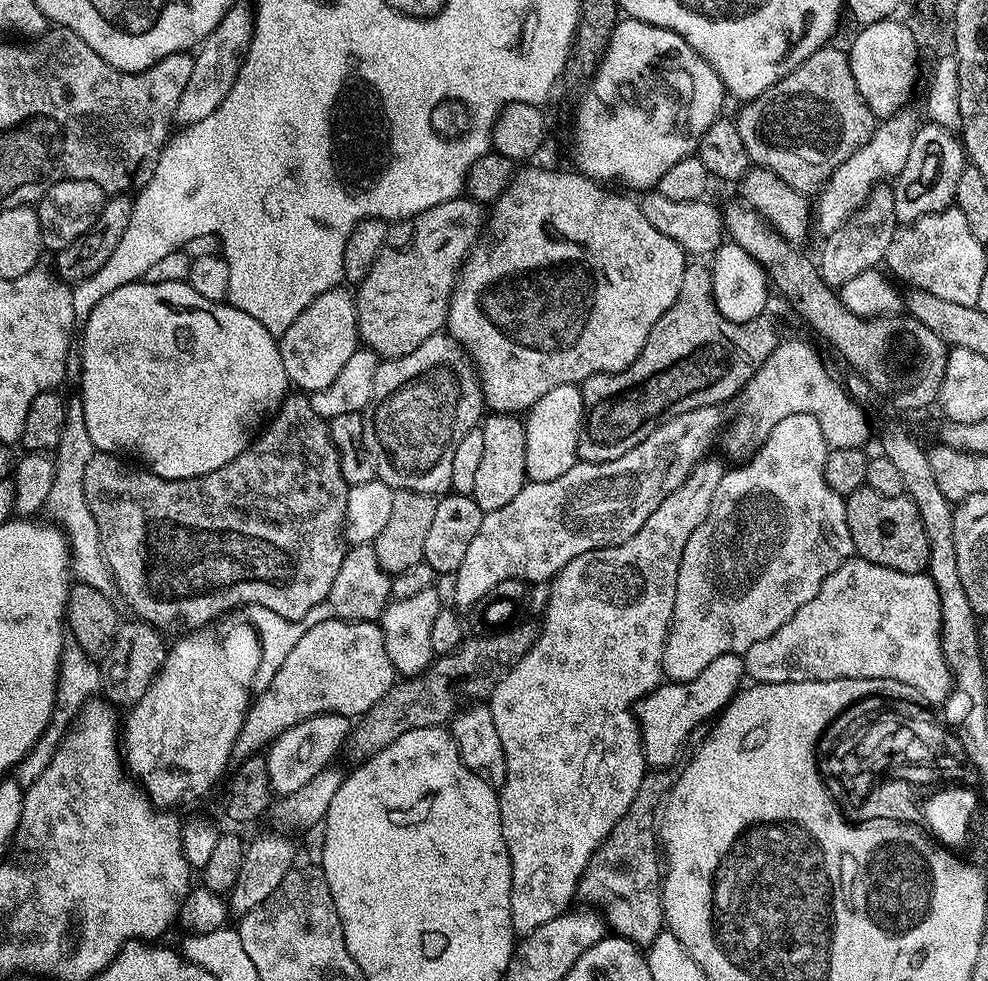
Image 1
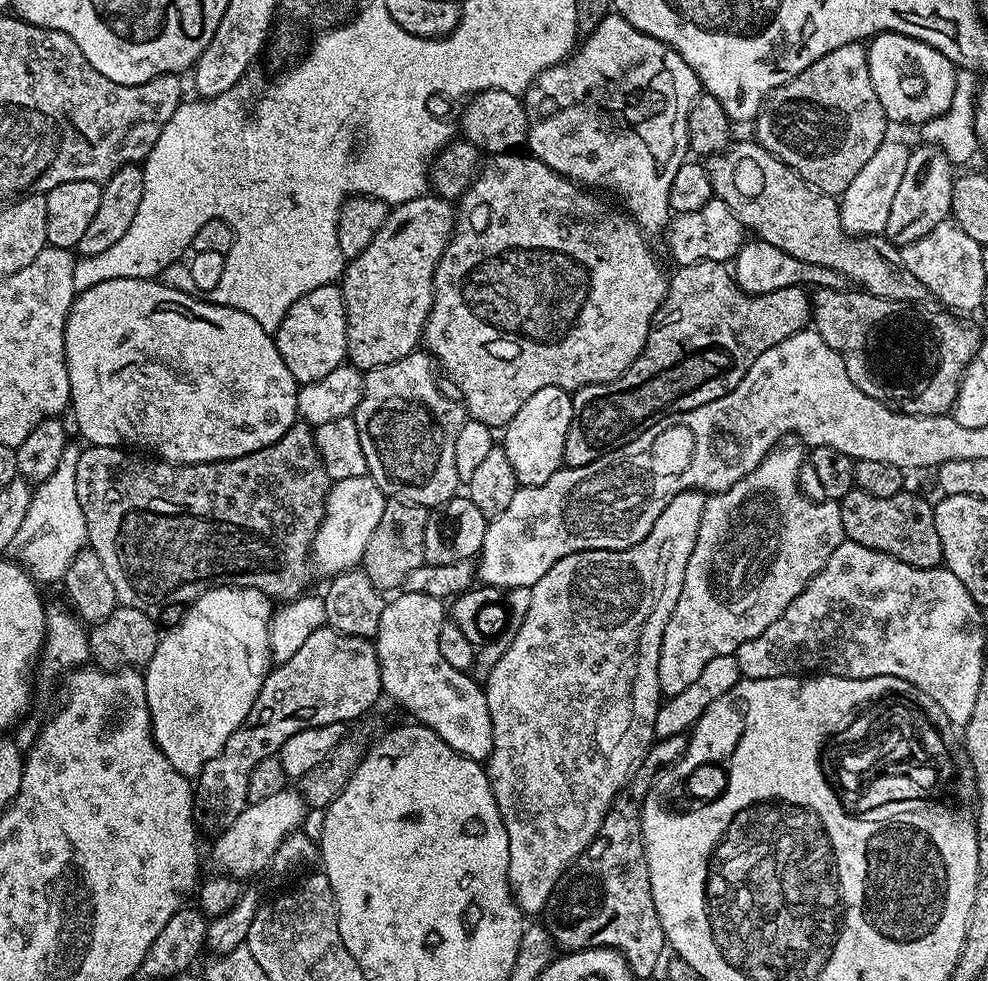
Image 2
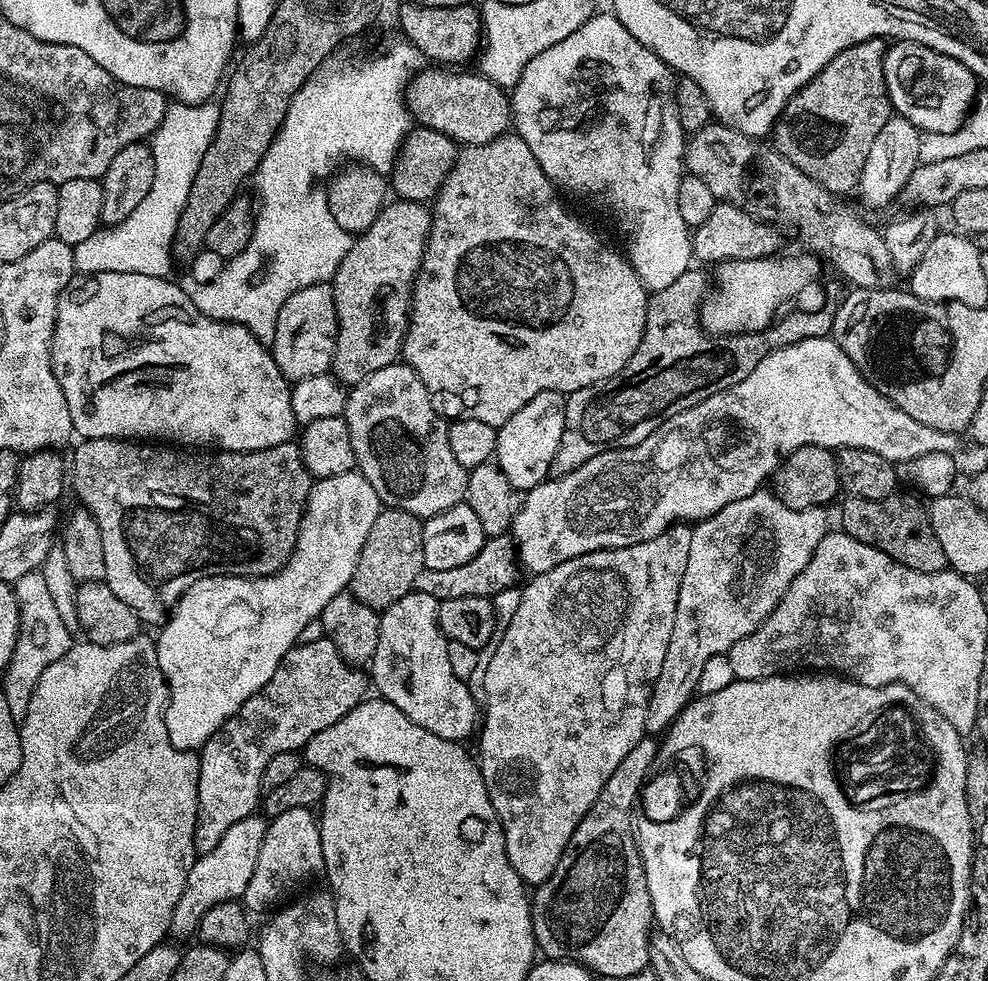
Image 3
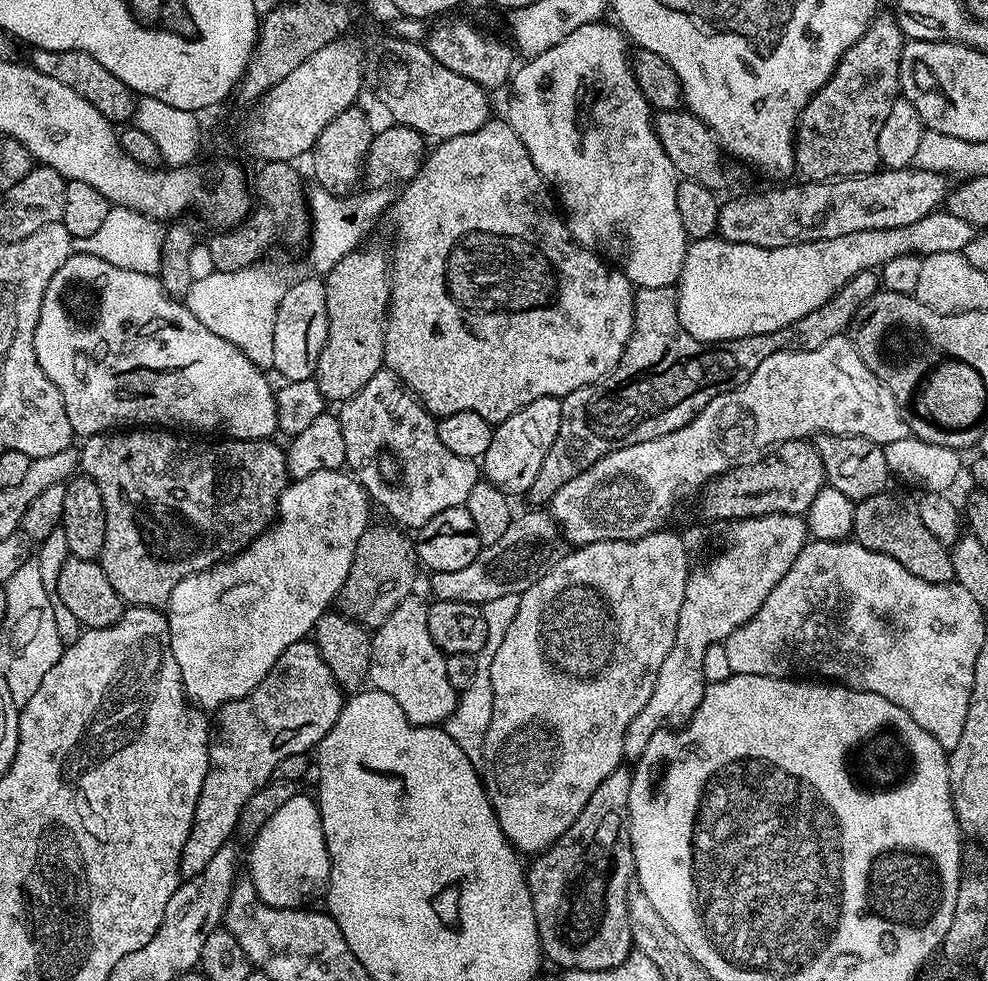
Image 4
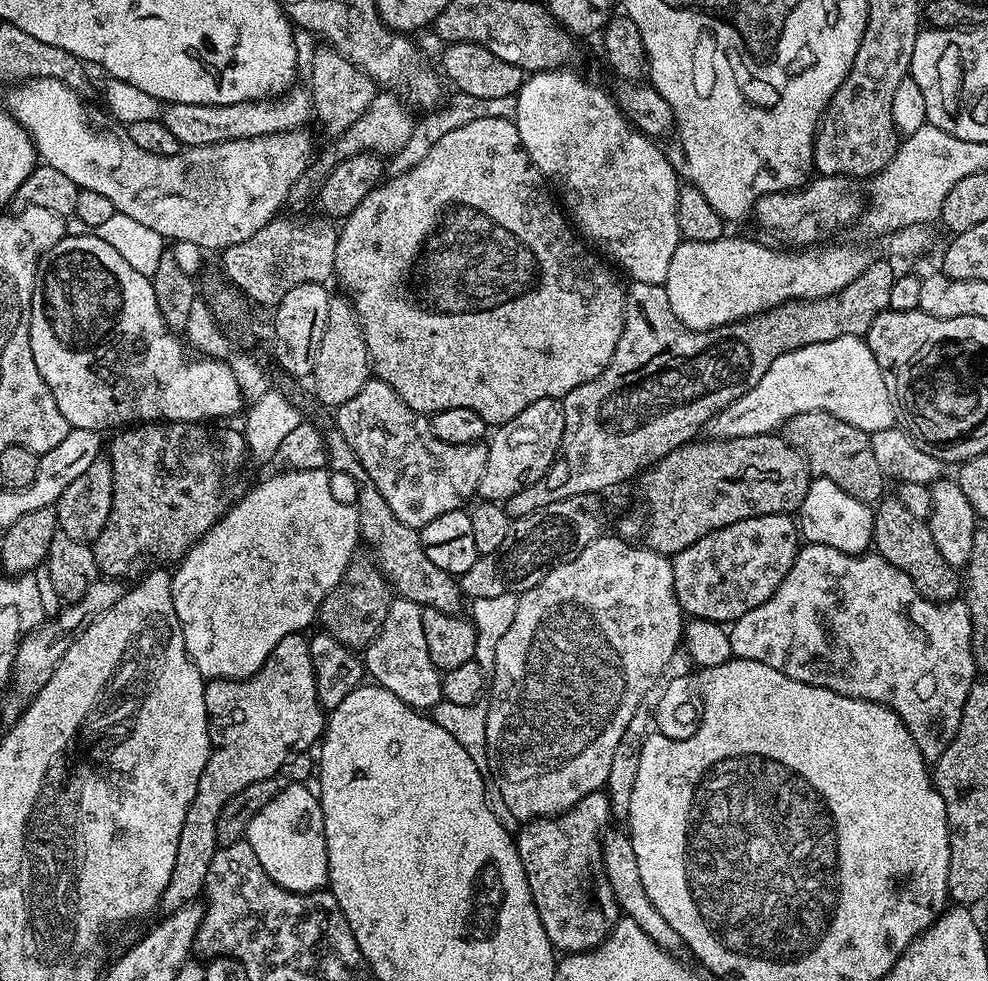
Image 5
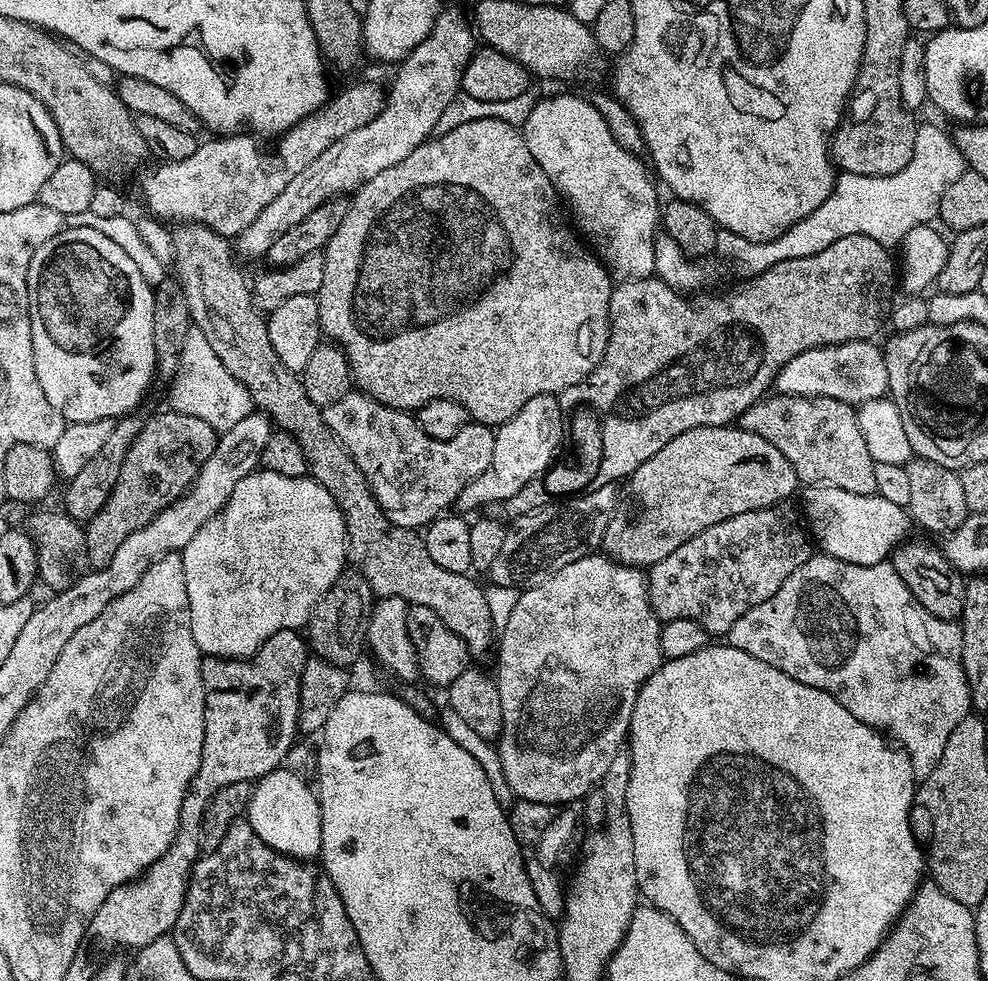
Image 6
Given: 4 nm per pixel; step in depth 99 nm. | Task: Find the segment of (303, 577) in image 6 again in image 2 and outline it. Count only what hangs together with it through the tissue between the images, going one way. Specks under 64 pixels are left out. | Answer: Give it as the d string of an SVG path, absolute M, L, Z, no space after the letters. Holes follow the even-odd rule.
M369 475L335 481L328 490L324 517L312 543L311 567L315 571L317 568L325 578L334 577L340 572L353 571L364 559L366 542L370 542L374 526L378 526L382 519L385 503L384 492ZM224 584L221 588L206 589L195 602L187 605L183 612L184 617L169 632L165 631L161 635L158 646L154 650L154 658L150 658L150 662L143 669L143 673L144 685L146 686L146 702L152 719L152 737L156 739L156 745L162 750L164 757L174 766L174 770L178 770L183 776L195 778L206 766L206 762L210 762L210 758L217 756L222 750L222 746L226 746L230 734L234 734L234 730L238 730L238 726L242 726L246 714L250 714L250 710L262 690L264 680L273 667L270 634L272 633L274 604L265 592L257 588L232 588L229 584Z

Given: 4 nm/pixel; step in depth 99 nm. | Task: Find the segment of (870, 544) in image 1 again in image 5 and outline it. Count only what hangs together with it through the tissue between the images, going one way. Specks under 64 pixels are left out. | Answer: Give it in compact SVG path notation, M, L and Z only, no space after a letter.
M884 498L875 505L872 513L872 544L875 555L882 557L890 566L902 570L914 582L914 586L927 600L944 604L955 600L962 592L962 576L938 551L934 534L928 528L928 521L917 518L911 510L906 510L898 498Z

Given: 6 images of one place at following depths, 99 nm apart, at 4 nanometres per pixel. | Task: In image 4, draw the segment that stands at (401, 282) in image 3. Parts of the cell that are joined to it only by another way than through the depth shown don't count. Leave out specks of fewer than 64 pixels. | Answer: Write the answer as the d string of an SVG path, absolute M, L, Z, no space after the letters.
M361 246L346 254L323 277L328 333L314 379L328 402L354 398L384 368L384 321L388 318L388 299L392 293L390 260L385 253L383 256L378 249L368 247Z

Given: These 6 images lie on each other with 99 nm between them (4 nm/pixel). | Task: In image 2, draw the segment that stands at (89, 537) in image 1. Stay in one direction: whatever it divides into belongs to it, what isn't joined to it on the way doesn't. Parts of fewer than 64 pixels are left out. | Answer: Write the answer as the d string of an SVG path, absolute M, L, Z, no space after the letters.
M69 442L66 450L62 450L57 469L54 470L54 474L50 474L48 480L35 487L30 498L30 510L26 510L26 518L23 519L18 534L14 534L11 555L28 571L29 576L40 584L63 581L70 562L74 562L74 558L88 543L86 514L82 514L82 505L78 502L78 458L81 451L81 445L76 445L76 442Z

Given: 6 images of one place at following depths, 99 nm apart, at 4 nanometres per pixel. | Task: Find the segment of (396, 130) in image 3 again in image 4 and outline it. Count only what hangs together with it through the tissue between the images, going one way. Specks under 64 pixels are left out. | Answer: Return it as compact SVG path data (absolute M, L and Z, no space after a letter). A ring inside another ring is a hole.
M316 190L316 193L311 193L310 196L310 209L311 209L311 235L310 245L312 249L308 252L308 260L312 263L313 273L316 274L327 274L332 267L338 262L342 262L342 258L346 258L346 254L356 251L357 248L361 247L365 243L364 235L371 230L375 224L376 219L380 215L385 215L386 208L380 205L380 200L375 191L365 191L365 196L361 194L355 195L353 198L341 198L334 195L332 192L325 192L323 190ZM257 262L249 268L239 268L227 274L198 278L198 287L194 290L194 303L189 308L194 318L198 318L198 322L206 326L206 330L218 334L218 338L226 338L226 342L234 342L234 346L238 346L252 362L265 370L271 369L274 362L274 318L278 314L278 306L297 275L292 266L283 268L280 264L268 263Z

